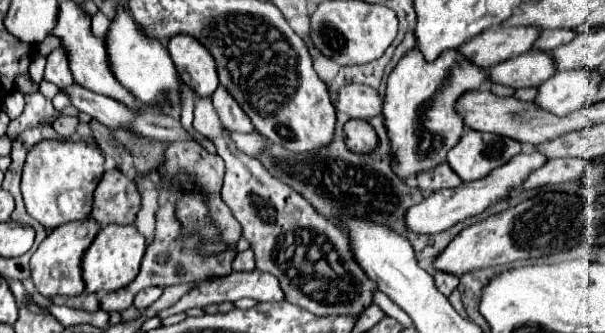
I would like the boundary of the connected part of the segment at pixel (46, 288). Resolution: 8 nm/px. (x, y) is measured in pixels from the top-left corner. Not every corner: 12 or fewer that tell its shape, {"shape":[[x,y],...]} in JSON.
{"shape":[[94,219],[52,229],[30,259],[38,293],[84,293]]}

